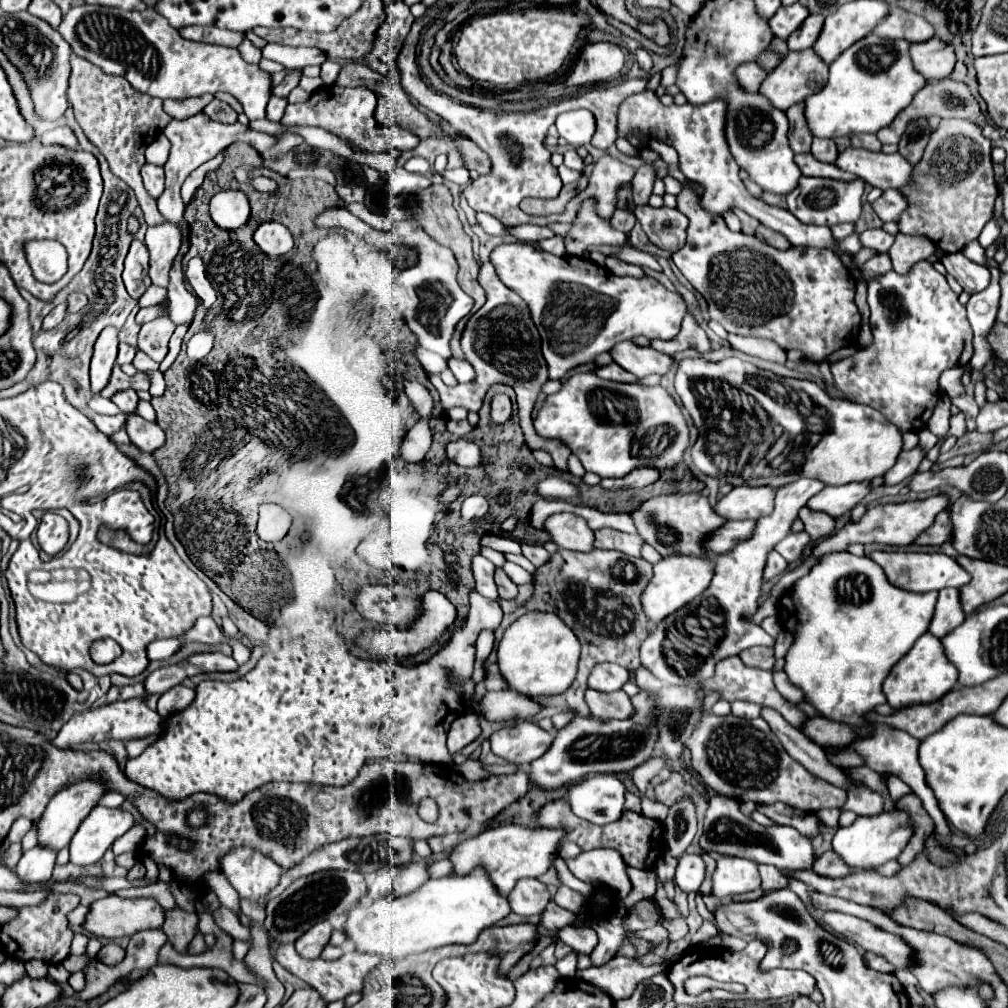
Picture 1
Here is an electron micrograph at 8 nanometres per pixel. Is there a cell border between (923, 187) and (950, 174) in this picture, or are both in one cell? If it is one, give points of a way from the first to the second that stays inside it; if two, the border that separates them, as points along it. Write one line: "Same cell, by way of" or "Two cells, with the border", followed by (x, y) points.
Same cell, by way of (936, 179)

